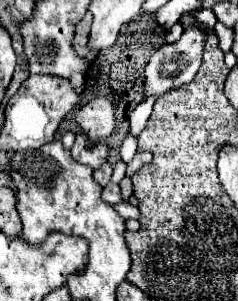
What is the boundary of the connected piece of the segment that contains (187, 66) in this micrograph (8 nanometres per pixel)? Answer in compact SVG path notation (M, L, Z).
M190 25L184 29L184 35L170 45L162 45L148 61L146 65L146 95L164 95L168 89L176 89L180 85L186 85L194 79L200 63L202 63L202 51L204 51L206 31L198 25Z

